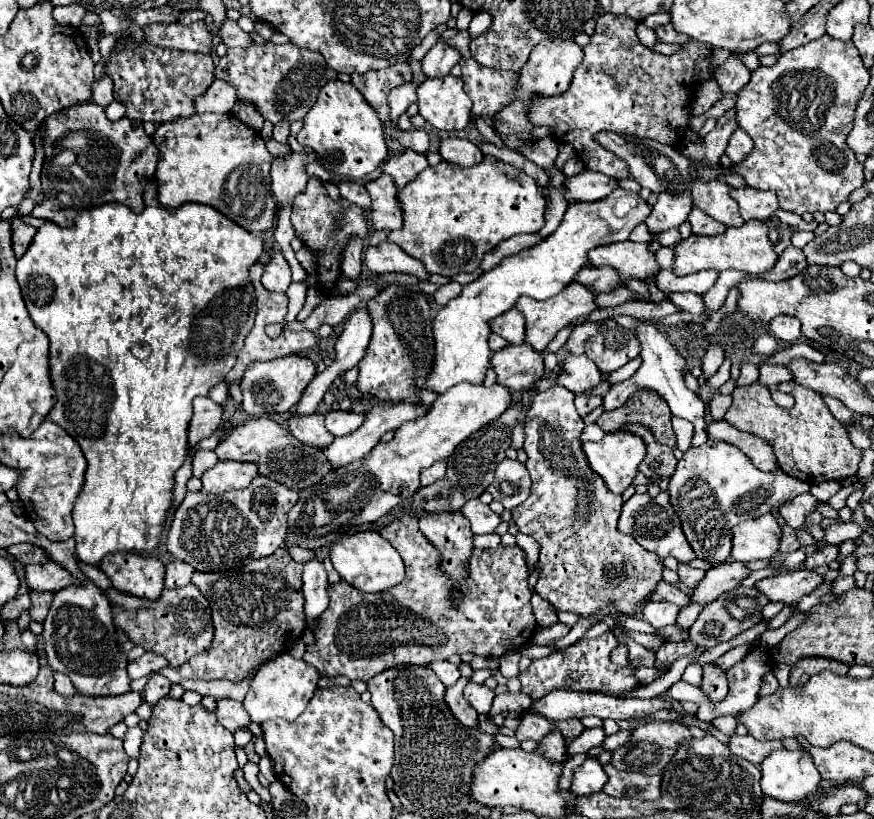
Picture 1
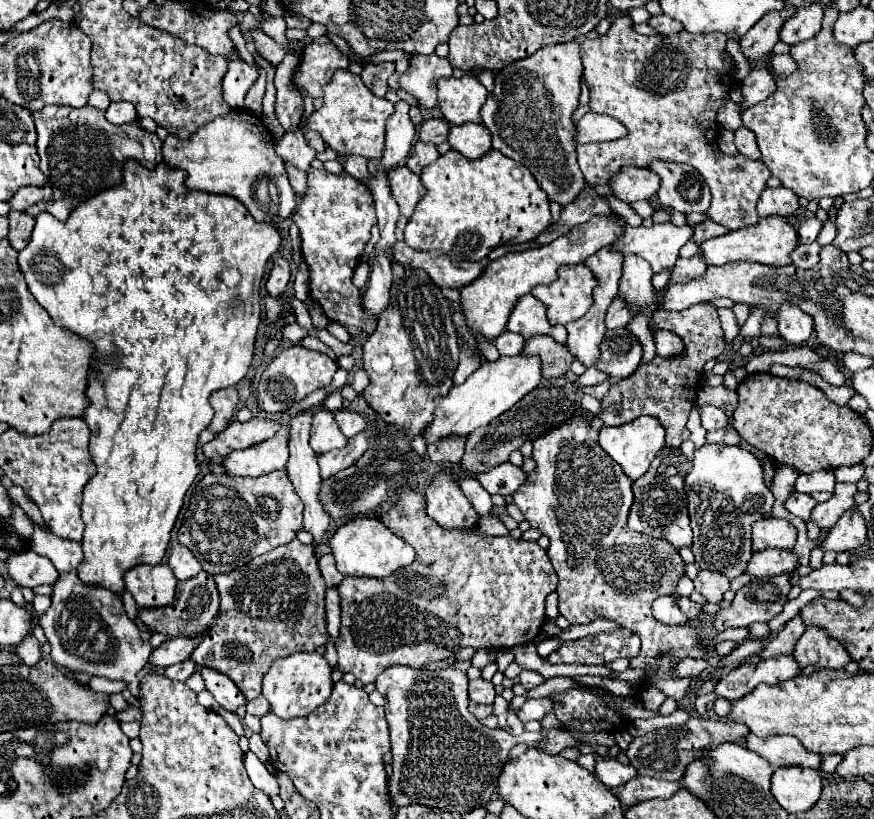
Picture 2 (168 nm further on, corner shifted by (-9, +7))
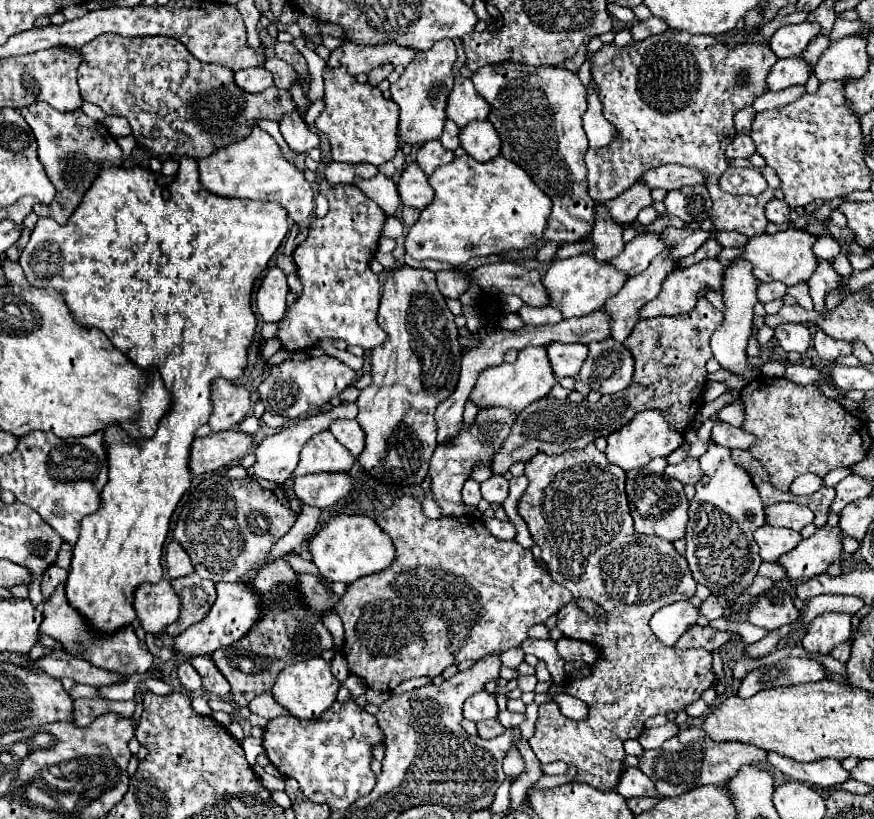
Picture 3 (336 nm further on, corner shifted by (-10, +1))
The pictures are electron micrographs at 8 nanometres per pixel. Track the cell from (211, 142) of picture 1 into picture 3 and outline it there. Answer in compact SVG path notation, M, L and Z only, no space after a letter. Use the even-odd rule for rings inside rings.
M254 127L250 137L222 147L206 159L200 159L198 167L202 185L214 195L256 201L280 201L288 211L288 219L292 223L302 223L314 213L312 185L304 179L304 173L282 155L282 149L272 139L272 135L258 127Z

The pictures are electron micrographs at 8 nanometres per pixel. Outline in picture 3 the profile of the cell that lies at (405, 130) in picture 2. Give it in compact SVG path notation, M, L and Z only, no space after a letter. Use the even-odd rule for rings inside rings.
M382 173L376 175L374 179L362 179L362 177L356 177L354 179L354 185L368 197L372 199L374 203L378 203L382 207L382 211L386 215L396 215L398 211L398 205L400 205L400 195L398 195L398 189L396 189L396 183L388 177L384 177Z

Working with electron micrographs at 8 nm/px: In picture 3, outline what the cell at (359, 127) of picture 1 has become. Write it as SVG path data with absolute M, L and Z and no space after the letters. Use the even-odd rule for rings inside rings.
M344 67L336 71L324 69L326 107L314 121L316 129L326 133L332 145L332 159L340 163L372 163L382 165L394 159L398 149L398 109L392 99L384 99L378 87L358 83Z

